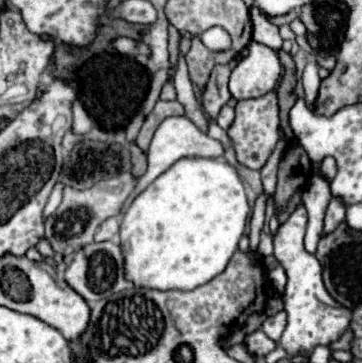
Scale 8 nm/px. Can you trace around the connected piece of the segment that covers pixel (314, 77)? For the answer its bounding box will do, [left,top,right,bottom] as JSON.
[302,62,320,110]

